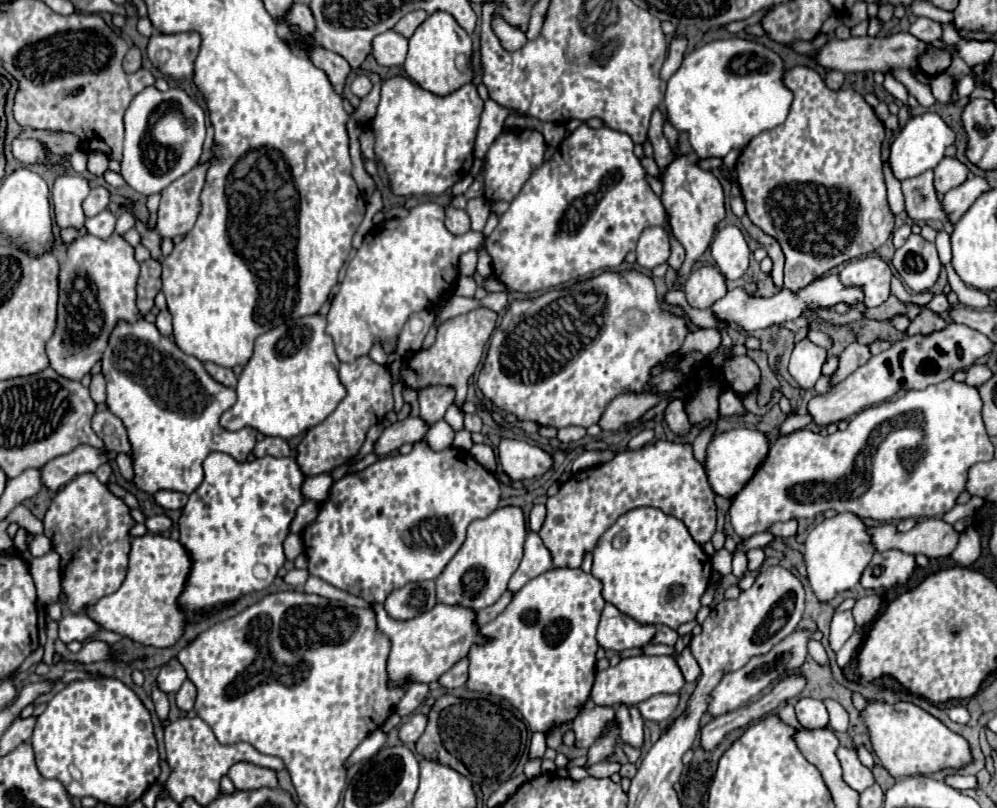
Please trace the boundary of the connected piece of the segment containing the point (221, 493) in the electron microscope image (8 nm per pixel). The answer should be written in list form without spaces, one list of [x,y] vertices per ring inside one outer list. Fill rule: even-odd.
[[[210,453],[204,461],[204,481],[194,491],[184,505],[182,517],[178,521],[180,543],[192,555],[192,571],[186,581],[186,589],[180,595],[180,605],[190,611],[208,609],[212,605],[234,601],[250,591],[260,591],[272,583],[278,569],[284,565],[284,549],[282,541],[288,535],[288,525],[294,517],[298,505],[304,503],[300,493],[302,471],[292,457],[262,457],[254,461],[246,461],[244,465],[234,461],[226,453]],[[256,567],[266,569],[266,577],[258,577]]]

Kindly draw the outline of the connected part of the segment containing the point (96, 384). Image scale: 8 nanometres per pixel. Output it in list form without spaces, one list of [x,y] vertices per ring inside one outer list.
[[[94,375],[90,383],[90,397],[96,401],[96,405],[104,405],[106,401],[106,381],[102,375]]]

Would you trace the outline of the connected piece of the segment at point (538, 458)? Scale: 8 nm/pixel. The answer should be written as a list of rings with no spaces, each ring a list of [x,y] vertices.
[[[502,439],[498,445],[498,461],[504,473],[512,481],[542,477],[554,465],[550,453],[542,451],[536,445],[518,439]]]

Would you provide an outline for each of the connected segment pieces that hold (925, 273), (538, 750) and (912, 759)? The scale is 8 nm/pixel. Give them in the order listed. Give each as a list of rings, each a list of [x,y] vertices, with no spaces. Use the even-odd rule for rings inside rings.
[[[910,235],[908,241],[896,249],[892,263],[902,281],[916,293],[928,291],[942,271],[936,245],[928,243],[922,235]]]
[[[534,733],[528,757],[544,757],[544,751],[546,751],[546,735],[544,733]]]
[[[868,701],[862,711],[864,721],[868,725],[868,733],[872,739],[872,749],[876,751],[882,767],[894,777],[912,777],[912,775],[932,775],[942,769],[962,769],[974,763],[968,741],[950,731],[942,721],[932,717],[910,703],[876,703]]]

